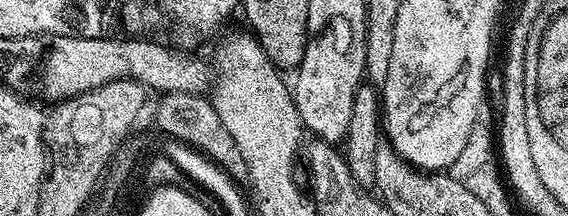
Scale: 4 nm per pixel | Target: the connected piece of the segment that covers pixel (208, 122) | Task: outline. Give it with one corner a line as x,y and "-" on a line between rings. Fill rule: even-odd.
169,92
160,95
158,100
159,105
155,108
155,124
164,132
164,137
177,139
181,143
187,144
199,153
202,153
208,159
217,163
232,178
247,176
244,158
241,158
241,153
237,150
237,145
232,135
229,134
227,127
221,122
221,118
217,118
217,110
206,95
193,92

